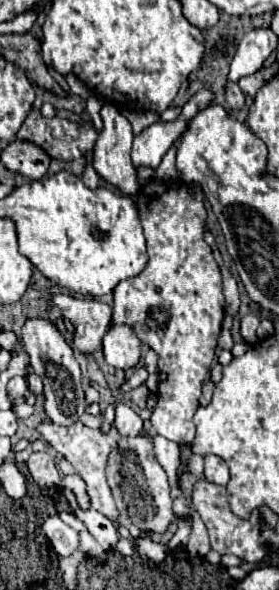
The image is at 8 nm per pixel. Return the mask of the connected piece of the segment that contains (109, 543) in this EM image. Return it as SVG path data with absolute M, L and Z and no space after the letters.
M64 491L64 495L66 495L70 507L74 509L76 517L78 517L80 521L86 523L88 531L96 537L96 541L98 541L106 551L114 549L116 543L118 543L118 531L116 531L114 523L112 523L108 517L104 517L102 513L94 511L94 509L90 509L90 511L82 511L82 509L78 509L76 499L74 499L74 495L72 495L70 491Z

